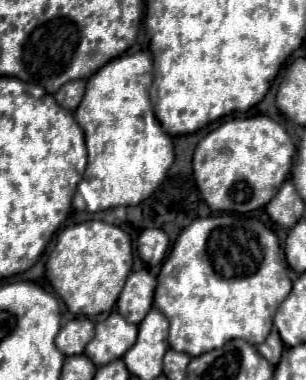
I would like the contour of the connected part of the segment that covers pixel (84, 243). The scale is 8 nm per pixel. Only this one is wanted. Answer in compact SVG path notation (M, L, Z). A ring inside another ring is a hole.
M88 220L62 230L46 262L46 278L68 310L76 316L96 316L112 310L122 284L132 270L132 240L122 228L102 220Z

